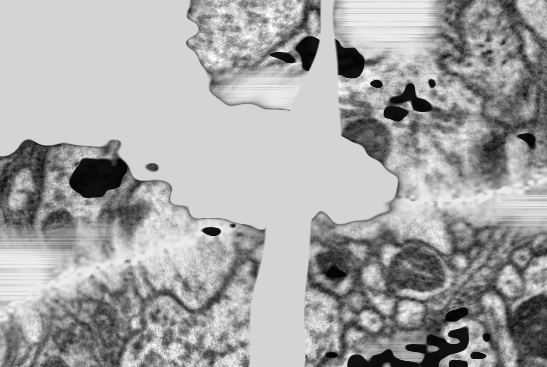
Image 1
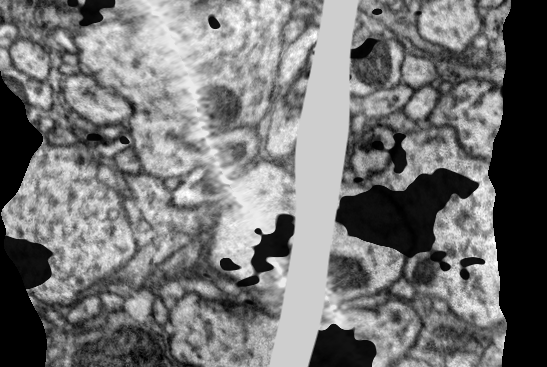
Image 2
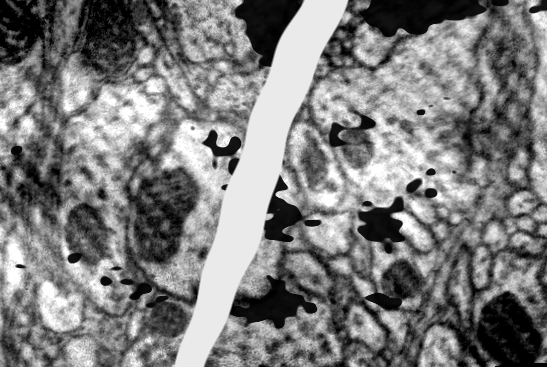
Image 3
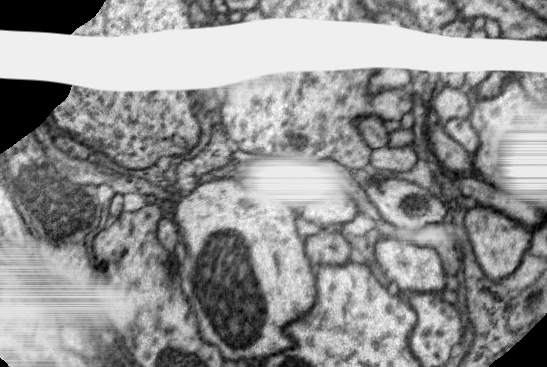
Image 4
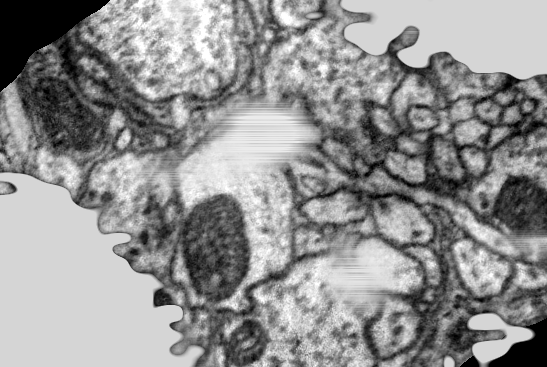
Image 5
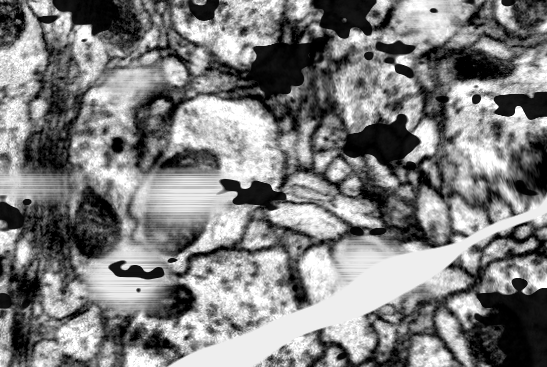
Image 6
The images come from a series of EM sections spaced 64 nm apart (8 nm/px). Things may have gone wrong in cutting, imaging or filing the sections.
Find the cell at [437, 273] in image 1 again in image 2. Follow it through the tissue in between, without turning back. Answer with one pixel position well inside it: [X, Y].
[366, 64]

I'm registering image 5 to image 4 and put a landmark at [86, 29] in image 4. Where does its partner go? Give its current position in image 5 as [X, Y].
[125, 5]

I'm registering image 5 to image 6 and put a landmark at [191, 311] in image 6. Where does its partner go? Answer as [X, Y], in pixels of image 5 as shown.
[268, 343]

